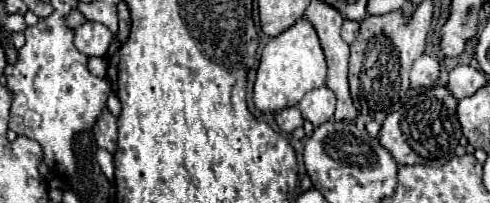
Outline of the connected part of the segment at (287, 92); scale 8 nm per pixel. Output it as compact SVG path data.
M302 18L264 46L258 76L254 82L254 104L264 114L278 112L296 106L306 92L324 86L324 82L326 82L326 60L320 48L320 40L312 24L306 18Z

